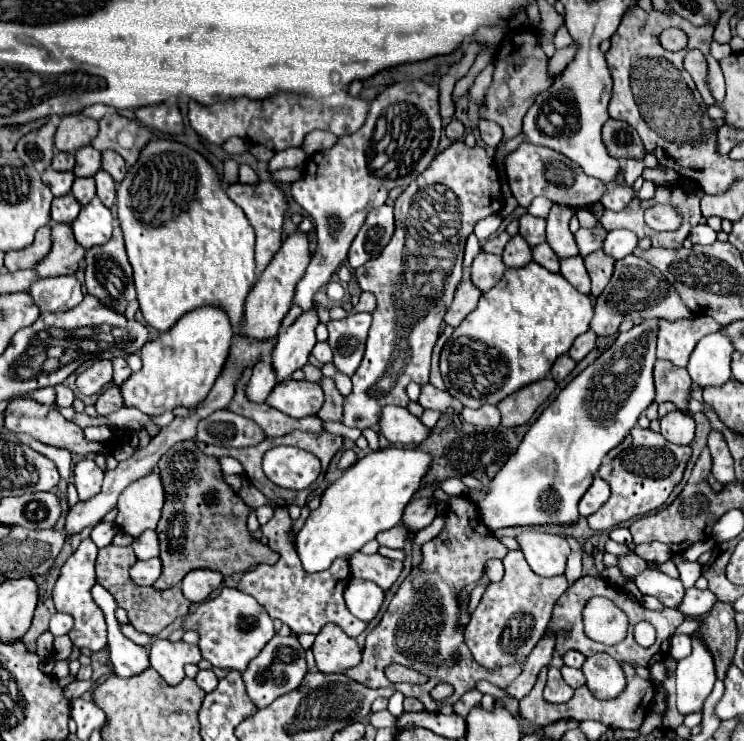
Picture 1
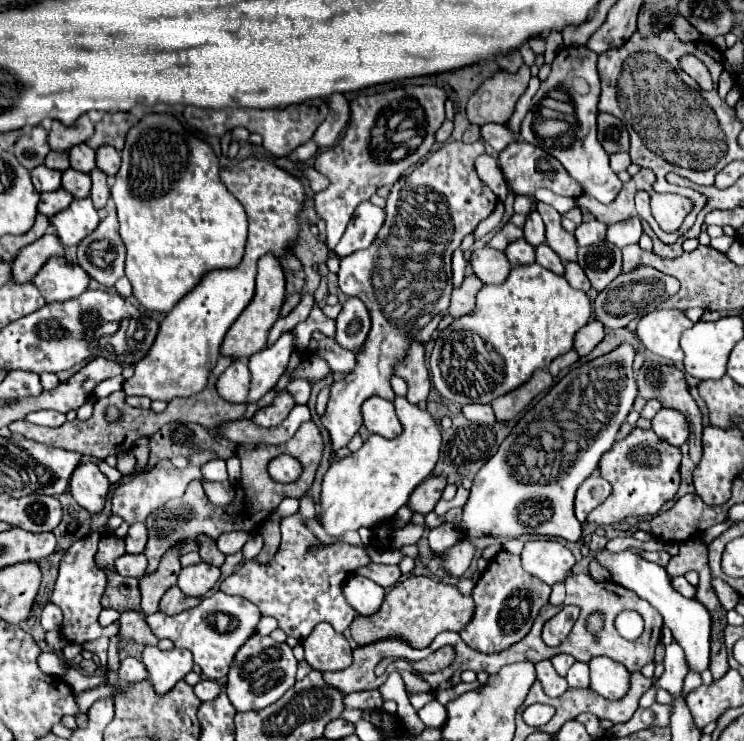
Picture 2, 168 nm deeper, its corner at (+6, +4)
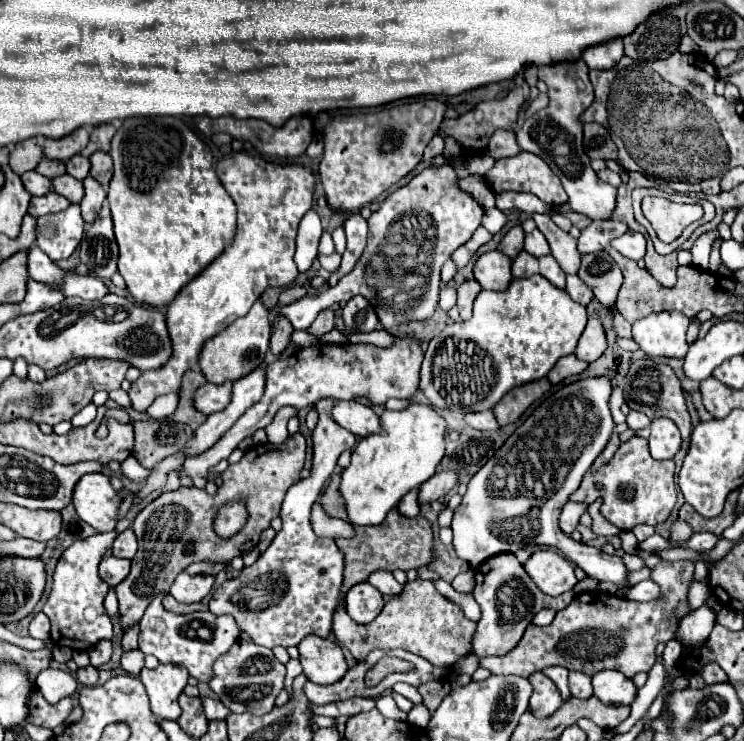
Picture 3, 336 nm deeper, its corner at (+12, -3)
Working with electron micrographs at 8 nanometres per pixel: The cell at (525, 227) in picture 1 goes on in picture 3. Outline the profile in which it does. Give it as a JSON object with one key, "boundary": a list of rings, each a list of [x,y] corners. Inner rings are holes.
{"boundary":[[[534,229],[532,233],[526,235],[526,239],[524,239],[524,249],[526,249],[530,255],[534,255],[534,257],[542,257],[542,255],[548,255],[548,253],[550,253],[550,247],[548,247],[548,243],[546,243],[546,237],[544,237],[538,229]]]}

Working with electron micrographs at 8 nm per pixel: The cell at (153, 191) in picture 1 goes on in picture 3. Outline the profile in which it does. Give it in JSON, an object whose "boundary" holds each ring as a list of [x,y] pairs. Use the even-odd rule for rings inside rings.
{"boundary":[[[130,117],[130,119],[124,119],[122,127],[118,129],[118,133],[112,139],[110,155],[114,159],[114,177],[108,185],[106,197],[108,197],[112,219],[114,219],[114,235],[116,235],[118,247],[120,247],[118,271],[124,277],[126,287],[136,303],[158,309],[158,307],[168,305],[184,285],[188,285],[200,271],[204,271],[218,255],[222,255],[232,245],[232,241],[236,237],[236,205],[230,199],[230,195],[226,193],[226,189],[222,187],[222,183],[218,183],[218,177],[214,173],[214,159],[212,159],[208,145],[204,141],[200,141],[198,135],[180,117]]]}

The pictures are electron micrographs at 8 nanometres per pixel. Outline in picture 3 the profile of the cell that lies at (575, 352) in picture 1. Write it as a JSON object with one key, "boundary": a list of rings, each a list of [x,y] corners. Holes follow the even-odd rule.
{"boundary":[[[590,317],[588,325],[578,341],[578,347],[574,351],[574,355],[586,363],[596,361],[602,353],[606,351],[606,335],[604,335],[604,327],[600,323],[600,319]]]}

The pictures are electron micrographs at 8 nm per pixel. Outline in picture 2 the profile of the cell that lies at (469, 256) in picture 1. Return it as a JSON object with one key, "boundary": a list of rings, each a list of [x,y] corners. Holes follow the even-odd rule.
{"boundary":[[[456,250],[452,254],[452,282],[454,282],[454,288],[458,288],[464,280],[464,268],[466,268],[466,260],[464,260],[464,254],[462,250]]]}

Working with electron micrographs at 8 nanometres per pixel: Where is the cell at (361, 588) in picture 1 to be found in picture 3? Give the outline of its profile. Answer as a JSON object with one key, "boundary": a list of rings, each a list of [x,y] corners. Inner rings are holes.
{"boundary":[[[358,583],[346,593],[346,611],[356,623],[374,621],[380,615],[382,607],[382,595],[370,583]]]}

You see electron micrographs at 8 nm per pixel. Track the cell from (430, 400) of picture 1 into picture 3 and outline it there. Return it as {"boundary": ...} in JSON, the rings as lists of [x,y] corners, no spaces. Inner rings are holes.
{"boundary":[[[396,337],[396,343],[388,349],[376,347],[376,345],[324,345],[318,343],[296,351],[292,357],[284,361],[272,361],[266,371],[266,391],[264,397],[252,405],[236,425],[232,425],[216,443],[216,447],[188,457],[178,475],[186,475],[194,481],[196,487],[204,489],[208,471],[216,467],[222,459],[226,459],[242,439],[250,437],[256,429],[268,427],[276,415],[276,411],[284,405],[292,407],[308,407],[314,405],[318,399],[332,397],[332,399],[356,399],[356,397],[368,397],[372,403],[384,405],[390,397],[396,399],[412,399],[420,385],[420,363],[424,359],[424,353],[420,345],[412,339]]]}

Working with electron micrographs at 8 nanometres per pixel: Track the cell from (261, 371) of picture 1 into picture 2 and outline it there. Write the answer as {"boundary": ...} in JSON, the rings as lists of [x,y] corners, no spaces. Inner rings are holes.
{"boundary":[[[234,360],[216,380],[216,390],[224,400],[242,402],[250,390],[250,370],[244,360]]]}

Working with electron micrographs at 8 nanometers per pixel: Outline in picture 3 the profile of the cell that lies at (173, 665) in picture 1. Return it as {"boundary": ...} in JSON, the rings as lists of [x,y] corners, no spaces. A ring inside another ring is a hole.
{"boundary":[[[158,665],[156,669],[144,667],[140,679],[150,697],[150,709],[154,715],[176,721],[180,717],[178,695],[186,687],[188,671],[182,665]]]}

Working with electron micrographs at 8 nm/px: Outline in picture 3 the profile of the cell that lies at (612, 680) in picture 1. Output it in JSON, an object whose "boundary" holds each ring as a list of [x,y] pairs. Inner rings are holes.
{"boundary":[[[600,671],[592,677],[594,697],[604,705],[630,705],[636,697],[636,685],[620,671]]]}

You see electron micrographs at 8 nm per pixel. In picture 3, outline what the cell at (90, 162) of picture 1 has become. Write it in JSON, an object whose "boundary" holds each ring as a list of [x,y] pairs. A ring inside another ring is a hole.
{"boundary":[[[76,155],[76,157],[66,161],[66,173],[72,175],[74,179],[78,179],[78,181],[84,181],[90,173],[90,161],[82,155]]]}

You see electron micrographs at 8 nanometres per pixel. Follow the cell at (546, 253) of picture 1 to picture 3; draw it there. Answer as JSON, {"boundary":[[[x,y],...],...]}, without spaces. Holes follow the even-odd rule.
{"boundary":[[[544,255],[538,261],[540,261],[540,275],[546,277],[558,289],[564,289],[564,285],[566,285],[566,281],[564,281],[566,273],[560,269],[560,265],[556,263],[556,259],[552,255]]]}

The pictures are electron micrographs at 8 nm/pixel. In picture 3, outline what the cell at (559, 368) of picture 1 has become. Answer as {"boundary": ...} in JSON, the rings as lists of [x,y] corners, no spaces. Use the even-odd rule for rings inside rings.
{"boundary":[[[566,355],[564,359],[560,359],[560,361],[556,363],[556,367],[552,367],[552,371],[548,373],[548,379],[550,379],[550,383],[560,383],[562,379],[566,379],[566,377],[570,377],[570,375],[582,373],[586,365],[588,365],[588,363],[576,359],[574,355]]]}

